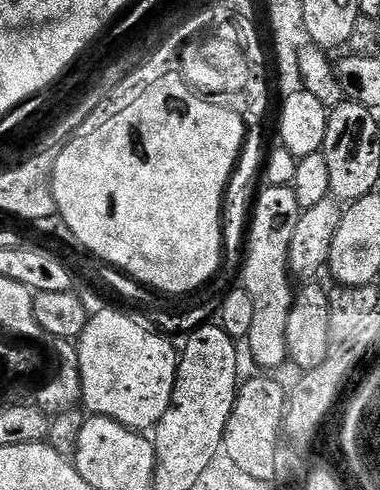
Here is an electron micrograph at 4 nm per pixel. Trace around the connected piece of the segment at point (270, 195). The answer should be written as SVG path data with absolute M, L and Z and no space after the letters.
M266 186L263 191L252 206L252 217L248 222L248 245L244 250L246 263L242 266L240 282L252 298L255 308L252 328L248 335L250 354L256 365L266 369L263 371L274 372L281 362L287 361L288 312L292 308L296 293L288 264L288 244L292 240L300 207L290 186Z

